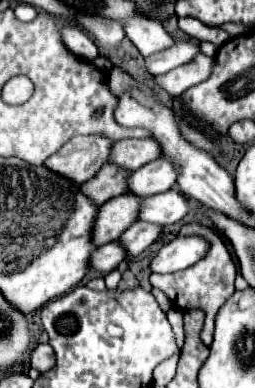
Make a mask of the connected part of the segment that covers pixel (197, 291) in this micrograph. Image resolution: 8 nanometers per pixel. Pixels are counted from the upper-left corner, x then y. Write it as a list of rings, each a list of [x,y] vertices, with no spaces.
[[[189,223],[189,225],[183,225],[179,235],[199,235],[203,237],[211,247],[207,251],[207,255],[197,261],[193,267],[187,267],[183,271],[175,271],[171,275],[151,275],[151,285],[153,287],[159,287],[171,301],[177,309],[189,309],[189,307],[199,307],[205,311],[205,327],[201,331],[201,339],[205,345],[211,345],[213,341],[213,323],[215,323],[215,315],[217,311],[221,309],[221,305],[233,295],[235,291],[235,275],[237,275],[237,269],[235,269],[235,263],[223,243],[223,239],[209,227],[205,225],[199,225],[199,223]]]

